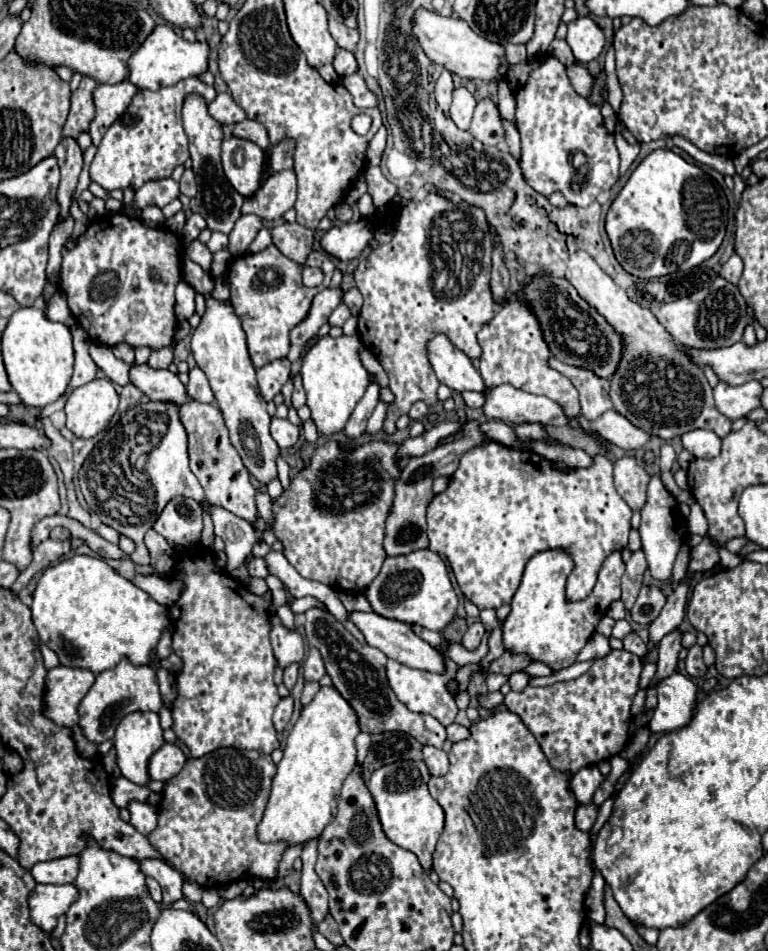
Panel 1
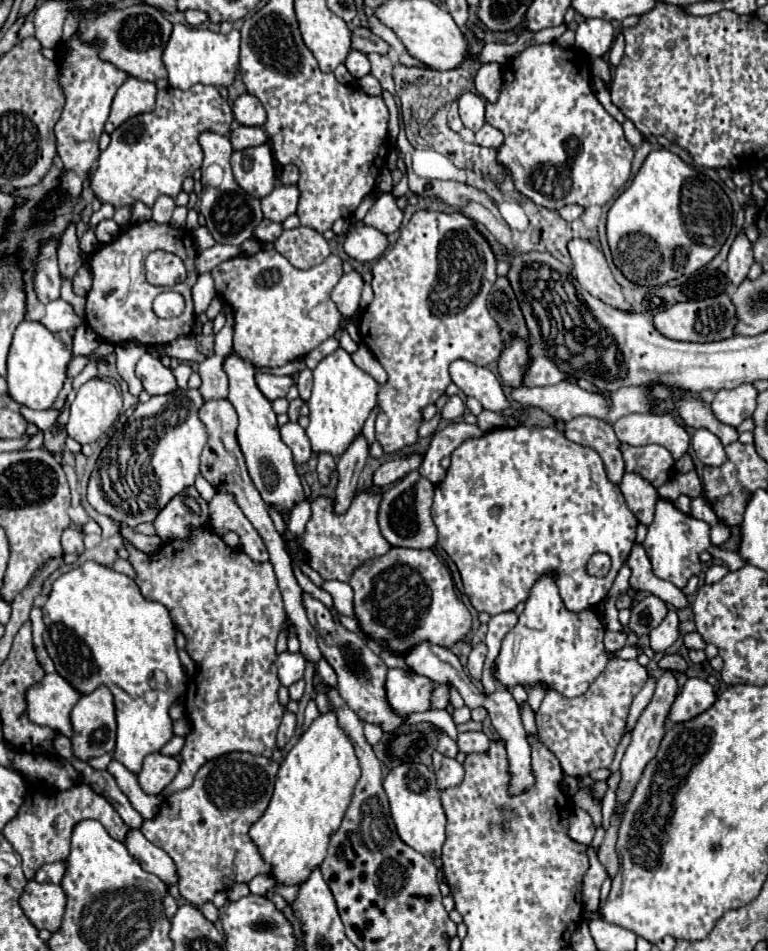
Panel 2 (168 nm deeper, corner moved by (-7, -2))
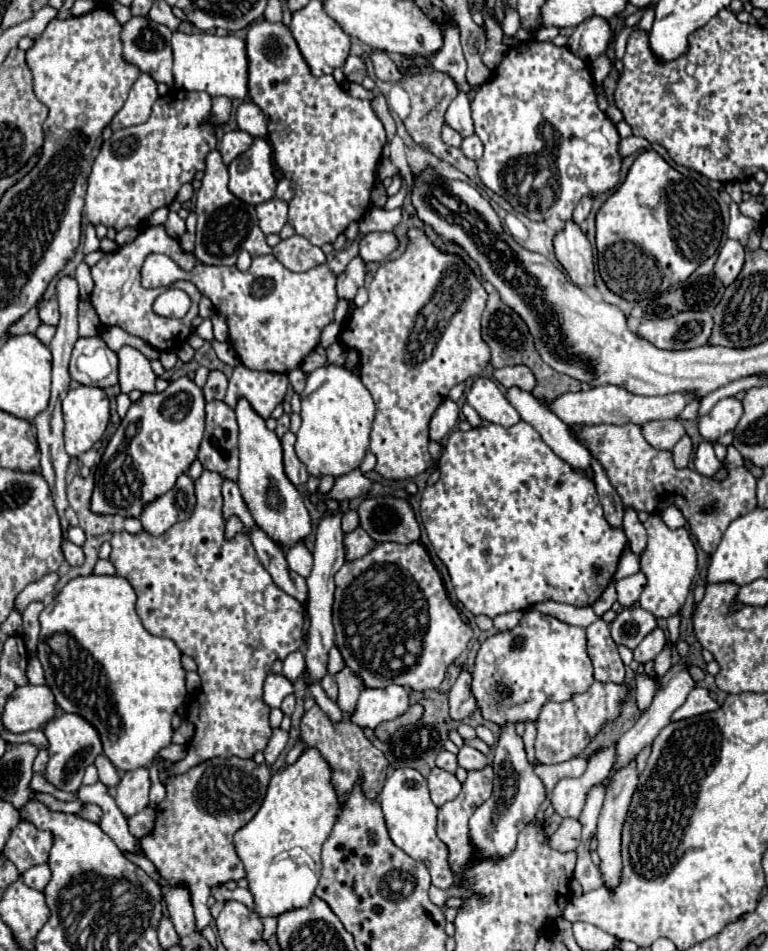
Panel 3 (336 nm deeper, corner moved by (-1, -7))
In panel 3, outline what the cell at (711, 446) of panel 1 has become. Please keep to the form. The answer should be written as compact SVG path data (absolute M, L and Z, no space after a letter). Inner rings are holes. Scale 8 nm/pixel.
M703 441L703 443L697 445L693 465L695 465L695 469L697 469L701 475L705 475L705 477L713 477L713 475L719 471L721 461L715 457L713 445L711 445L709 441Z

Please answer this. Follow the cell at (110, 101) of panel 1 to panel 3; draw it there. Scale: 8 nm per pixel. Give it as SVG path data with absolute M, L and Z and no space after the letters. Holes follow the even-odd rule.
M139 75L137 81L133 83L131 91L129 91L125 105L111 119L111 123L109 123L111 131L145 123L151 115L151 107L157 101L157 97L159 97L157 95L157 83L149 75Z

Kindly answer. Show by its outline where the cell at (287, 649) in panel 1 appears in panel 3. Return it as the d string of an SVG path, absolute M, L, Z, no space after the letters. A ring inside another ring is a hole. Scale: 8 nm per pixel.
M277 673L267 675L263 699L269 707L279 707L281 701L291 693L293 693L293 683L285 675L277 675Z

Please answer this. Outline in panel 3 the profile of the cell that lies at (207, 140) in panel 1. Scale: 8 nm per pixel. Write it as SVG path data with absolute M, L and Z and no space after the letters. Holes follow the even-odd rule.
M217 149L207 153L205 175L197 191L195 213L197 213L197 239L195 239L195 257L205 265L235 265L239 251L251 253L251 257L271 253L271 247L265 243L265 235L259 229L257 213L253 205L245 205L227 189L227 165L221 159Z

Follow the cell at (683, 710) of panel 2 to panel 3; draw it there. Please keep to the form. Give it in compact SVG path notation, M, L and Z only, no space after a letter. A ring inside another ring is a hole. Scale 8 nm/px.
M695 687L687 701L681 705L681 709L677 709L671 717L671 721L679 721L679 719L687 719L687 717L695 717L695 715L701 715L701 713L709 713L709 711L715 711L719 705L709 697L709 691L703 689L703 687Z

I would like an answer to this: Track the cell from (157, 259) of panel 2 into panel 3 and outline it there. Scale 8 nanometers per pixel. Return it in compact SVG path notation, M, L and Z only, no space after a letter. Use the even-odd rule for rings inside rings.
M149 255L141 267L141 285L143 287L169 287L179 279L191 281L201 295L209 297L219 315L225 317L229 325L229 341L235 349L239 361L253 369L253 371L273 371L273 373L289 373L301 365L301 361L319 345L321 331L333 323L333 313L337 307L337 293L335 293L335 273L329 269L327 263L317 265L305 273L293 273L283 267L273 255L255 257L247 271L239 271L235 265L231 267L215 267L197 263L191 271L183 271L173 259L167 255Z

